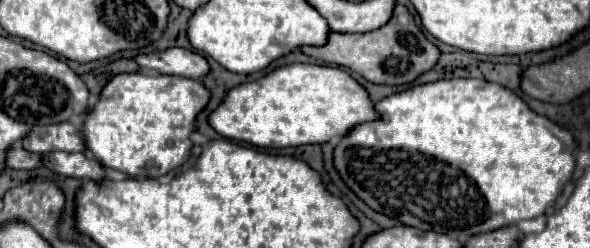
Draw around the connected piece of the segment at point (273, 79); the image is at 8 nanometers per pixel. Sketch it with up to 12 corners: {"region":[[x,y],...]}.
{"region":[[290,63],[208,115],[254,147],[316,145],[376,119],[346,71]]}

